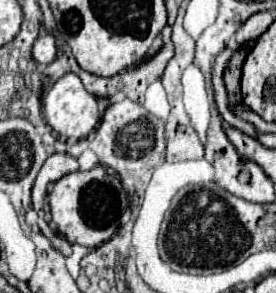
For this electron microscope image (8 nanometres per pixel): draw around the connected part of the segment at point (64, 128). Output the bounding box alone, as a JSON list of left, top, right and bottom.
[42,74,100,140]

